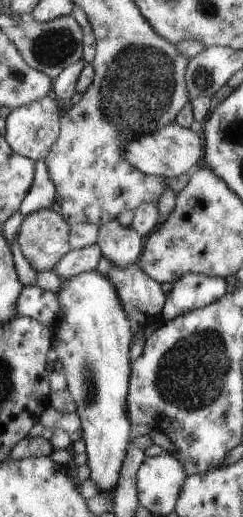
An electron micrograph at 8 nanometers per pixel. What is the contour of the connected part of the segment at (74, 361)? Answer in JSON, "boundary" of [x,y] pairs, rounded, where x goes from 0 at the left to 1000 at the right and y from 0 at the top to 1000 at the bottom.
{"boundary":[[[350,524],[300,538],[255,542],[247,559],[230,565],[247,588],[247,611],[218,631],[218,650],[226,650],[214,671],[235,694],[251,700],[263,720],[263,733],[276,754],[300,768],[317,805],[329,812],[337,832],[337,855],[354,878],[354,899],[362,901],[362,925],[374,926],[407,952],[436,952],[473,946],[494,925],[494,905],[510,894],[510,882],[531,865],[531,812],[506,789],[514,778],[514,758],[523,754],[523,735],[539,723],[543,700],[531,696],[531,665],[539,665],[539,646],[531,646],[531,623],[523,605],[481,573],[473,553],[416,526]]]}

